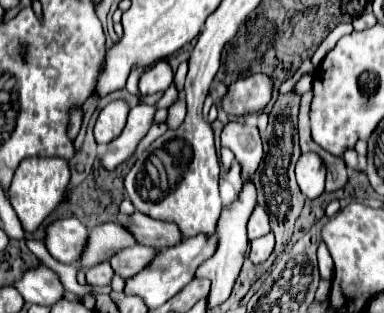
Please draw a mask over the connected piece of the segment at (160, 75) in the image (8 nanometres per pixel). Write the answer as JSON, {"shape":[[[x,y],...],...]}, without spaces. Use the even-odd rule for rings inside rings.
{"shape":[[[160,60],[152,66],[148,66],[148,70],[140,76],[140,92],[144,96],[148,94],[156,94],[156,92],[166,92],[168,86],[172,84],[172,68],[166,60]]]}

